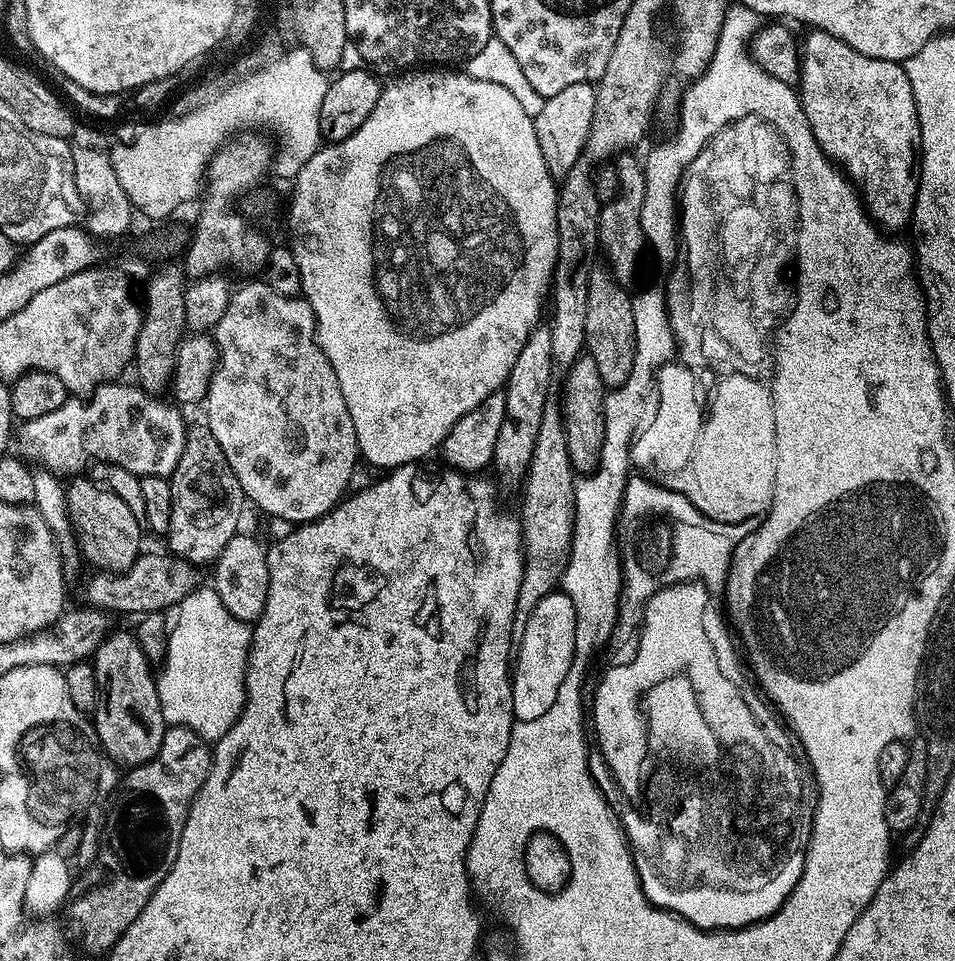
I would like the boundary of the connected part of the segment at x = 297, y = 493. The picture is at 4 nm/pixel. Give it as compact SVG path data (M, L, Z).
M252 278L249 284L244 284L241 288L237 287L232 294L232 300L226 306L226 314L222 314L222 318L217 322L214 329L214 339L216 341L216 351L218 353L218 359L216 361L216 369L212 375L212 381L208 384L208 394L202 401L202 409L208 415L206 420L206 427L212 431L214 438L218 438L218 446L222 446L222 454L226 454L226 462L230 462L230 470L234 470L234 478L238 478L238 482L242 486L245 497L249 501L252 500L265 512L265 517L285 520L291 526L299 526L302 524L309 524L311 520L317 520L322 518L331 512L341 500L344 499L346 493L349 491L348 483L352 480L352 475L356 472L356 460L358 464L358 457L360 456L360 447L356 441L356 435L354 434L354 422L350 422L350 410L346 410L346 398L342 398L342 386L338 386L338 374L334 374L334 366L330 366L330 358L326 358L326 354L322 350L322 346L316 340L316 319L314 318L314 310L309 306L308 301L300 296L287 296L286 294L278 294L275 290L270 290L270 286L264 283L263 279Z

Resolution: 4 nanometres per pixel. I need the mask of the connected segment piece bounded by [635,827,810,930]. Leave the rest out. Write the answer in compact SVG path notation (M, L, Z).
M807 827L796 831L796 840L792 840L792 856L776 868L776 876L748 876L748 872L740 872L740 864L732 864L732 868L724 868L724 864L716 866L716 880L728 872L728 884L716 884L716 888L692 888L692 892L676 892L676 888L668 888L664 884L664 876L656 872L656 864L648 864L644 860L644 852L635 860L636 872L640 876L640 885L651 904L675 912L683 920L689 920L696 928L705 930L731 930L746 928L760 920L767 920L784 904L784 900L792 893L798 878L804 872L804 854L808 846L810 832Z

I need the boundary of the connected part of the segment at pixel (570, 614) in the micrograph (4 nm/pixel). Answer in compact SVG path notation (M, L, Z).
M563 590L551 592L535 604L525 617L512 666L511 708L516 720L529 721L546 714L558 696L558 689L573 664L577 615L574 602Z

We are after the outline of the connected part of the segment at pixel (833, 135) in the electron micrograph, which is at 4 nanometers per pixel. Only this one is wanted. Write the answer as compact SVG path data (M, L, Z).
M812 30L802 40L800 83L798 95L804 107L810 130L818 138L818 146L836 161L845 176L856 185L868 209L869 216L884 230L907 229L912 223L912 211L920 185L920 123L914 106L914 90L906 78L903 63L894 60L866 58L854 46L846 46L842 38Z

